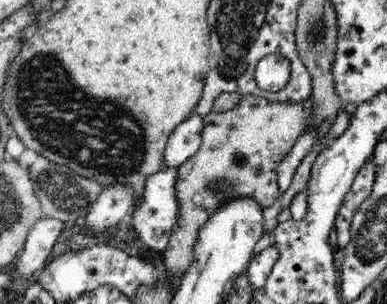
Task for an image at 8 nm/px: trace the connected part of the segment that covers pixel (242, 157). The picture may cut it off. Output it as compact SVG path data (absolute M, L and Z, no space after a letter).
M243 95L240 104L233 109L207 114L204 119L204 128L200 148L194 156L186 159L178 167L176 172L176 201L178 201L178 220L176 226L172 228L173 234L169 238L169 246L162 252L162 272L166 283L177 287L188 270L192 268L196 253L194 248L200 240L200 229L203 224L228 201L242 197L250 197L258 203L260 211L272 206L278 198L279 184L277 181L278 165L296 144L298 137L302 135L308 124L312 122L316 108L319 104L308 96L298 102L279 102L278 100L268 100L254 95Z

